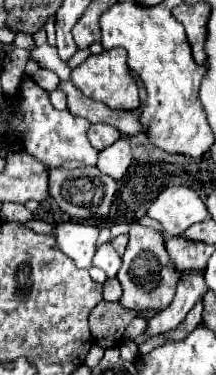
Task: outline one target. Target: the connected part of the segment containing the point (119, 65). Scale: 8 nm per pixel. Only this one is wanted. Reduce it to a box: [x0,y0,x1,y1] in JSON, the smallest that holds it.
[71,49,139,111]

